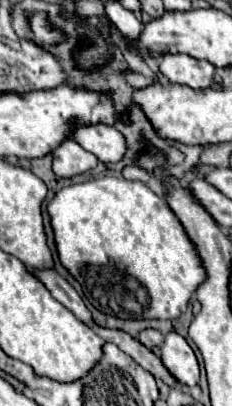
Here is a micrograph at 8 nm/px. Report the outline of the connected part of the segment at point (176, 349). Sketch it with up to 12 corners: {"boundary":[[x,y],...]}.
{"boundary":[[179,333],[165,335],[161,361],[187,387],[199,383],[193,349]]}

